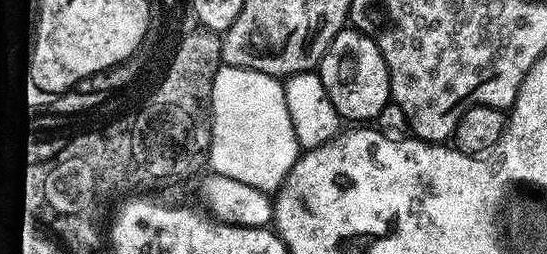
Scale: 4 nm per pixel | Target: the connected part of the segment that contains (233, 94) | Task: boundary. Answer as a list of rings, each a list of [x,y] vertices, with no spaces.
[[[229,68],[222,71],[216,80],[219,88],[218,105],[213,115],[219,145],[213,155],[214,171],[220,176],[228,176],[242,184],[248,184],[253,190],[274,193],[282,188],[284,180],[291,172],[301,155],[299,139],[295,133],[293,118],[285,100],[284,81],[277,76],[258,72],[253,68]]]

